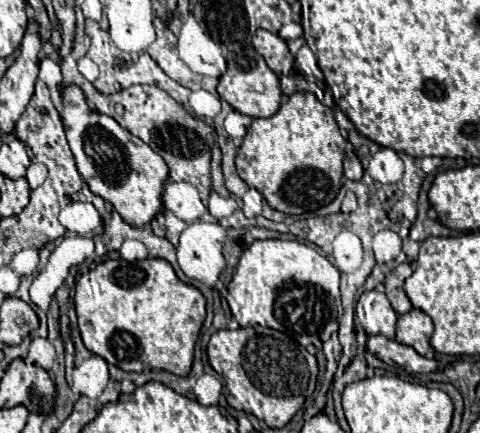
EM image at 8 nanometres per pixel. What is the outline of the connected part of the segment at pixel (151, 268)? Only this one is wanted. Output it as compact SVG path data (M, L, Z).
M103 260L77 282L75 310L87 350L127 372L161 368L187 376L193 350L206 318L206 299L195 286L177 278L167 260Z

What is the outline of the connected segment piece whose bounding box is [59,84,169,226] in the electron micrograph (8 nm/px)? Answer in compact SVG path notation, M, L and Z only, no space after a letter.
M61 86L59 92L63 104L61 120L65 126L65 136L75 156L77 170L89 184L91 192L111 202L121 218L131 226L149 224L151 218L155 218L161 210L161 184L165 184L169 174L165 160L161 160L161 156L157 156L157 152L153 152L147 144L141 144L137 136L133 136L111 116L89 108L79 86Z

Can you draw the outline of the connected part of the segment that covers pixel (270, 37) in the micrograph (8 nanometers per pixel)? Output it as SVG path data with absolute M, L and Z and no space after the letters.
M257 30L253 36L253 46L257 52L261 52L261 56L265 56L265 62L277 76L289 74L293 70L293 54L289 52L287 42L277 34L271 34L269 30Z

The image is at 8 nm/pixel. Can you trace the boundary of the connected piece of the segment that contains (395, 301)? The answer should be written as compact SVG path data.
M403 262L403 264L399 264L399 266L385 278L387 298L389 298L391 306L395 308L395 312L399 312L399 314L405 314L405 312L409 312L409 310L413 308L411 302L409 302L409 298L407 298L407 294L405 294L405 290L403 290L403 282L405 282L405 278L411 276L411 274L413 274L411 266L409 266L407 262Z

